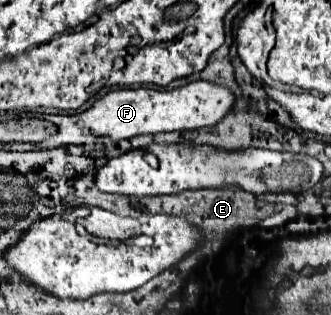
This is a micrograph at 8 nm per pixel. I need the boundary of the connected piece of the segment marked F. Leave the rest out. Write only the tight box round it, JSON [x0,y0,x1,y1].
[32,81,234,151]

